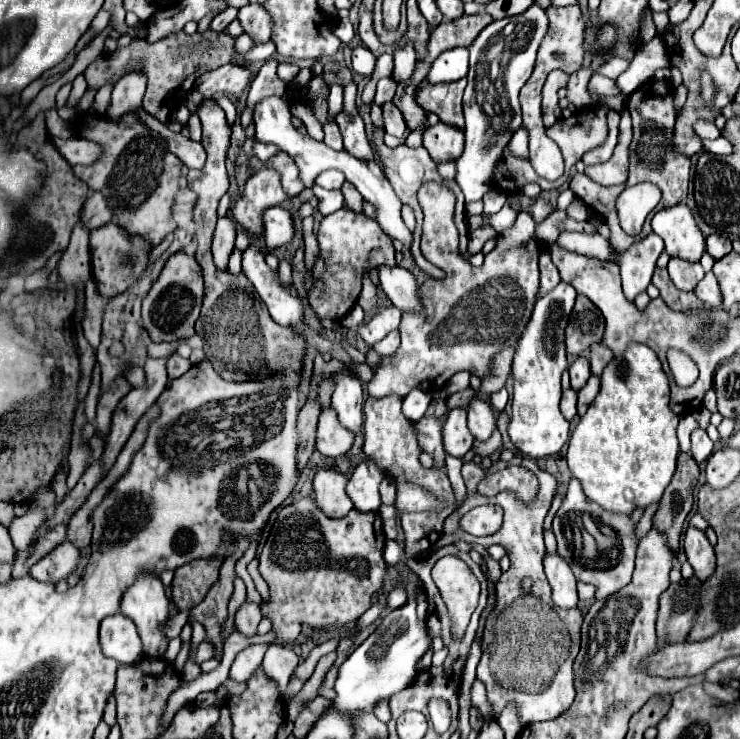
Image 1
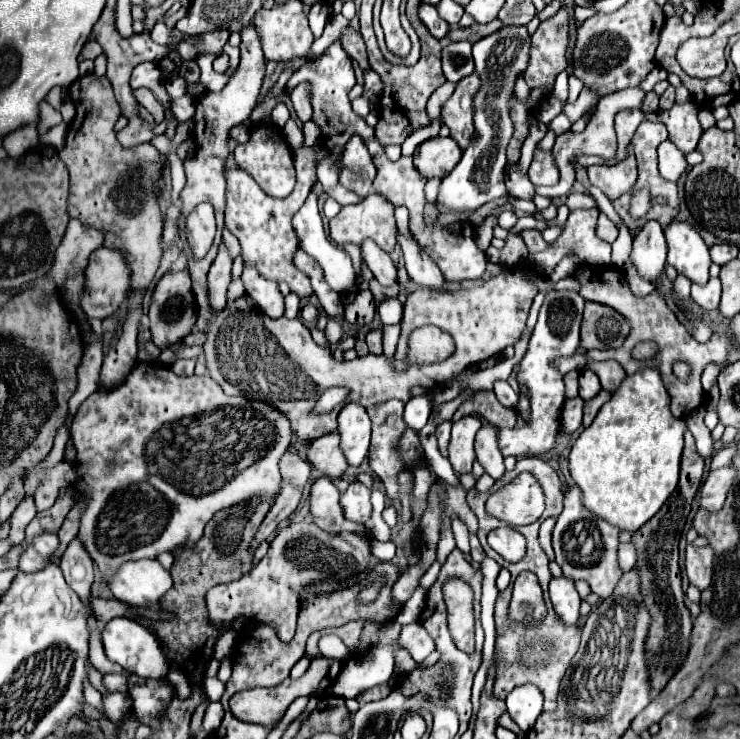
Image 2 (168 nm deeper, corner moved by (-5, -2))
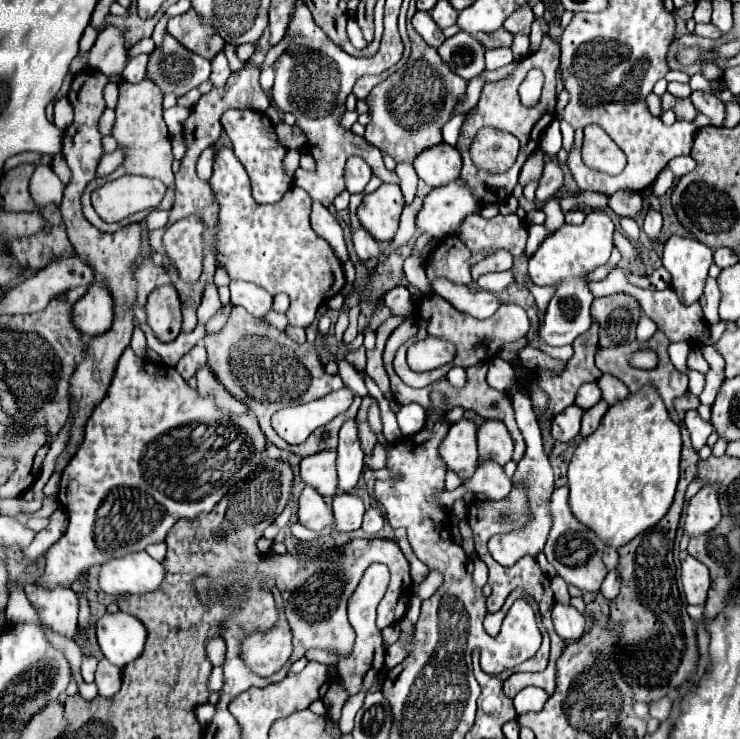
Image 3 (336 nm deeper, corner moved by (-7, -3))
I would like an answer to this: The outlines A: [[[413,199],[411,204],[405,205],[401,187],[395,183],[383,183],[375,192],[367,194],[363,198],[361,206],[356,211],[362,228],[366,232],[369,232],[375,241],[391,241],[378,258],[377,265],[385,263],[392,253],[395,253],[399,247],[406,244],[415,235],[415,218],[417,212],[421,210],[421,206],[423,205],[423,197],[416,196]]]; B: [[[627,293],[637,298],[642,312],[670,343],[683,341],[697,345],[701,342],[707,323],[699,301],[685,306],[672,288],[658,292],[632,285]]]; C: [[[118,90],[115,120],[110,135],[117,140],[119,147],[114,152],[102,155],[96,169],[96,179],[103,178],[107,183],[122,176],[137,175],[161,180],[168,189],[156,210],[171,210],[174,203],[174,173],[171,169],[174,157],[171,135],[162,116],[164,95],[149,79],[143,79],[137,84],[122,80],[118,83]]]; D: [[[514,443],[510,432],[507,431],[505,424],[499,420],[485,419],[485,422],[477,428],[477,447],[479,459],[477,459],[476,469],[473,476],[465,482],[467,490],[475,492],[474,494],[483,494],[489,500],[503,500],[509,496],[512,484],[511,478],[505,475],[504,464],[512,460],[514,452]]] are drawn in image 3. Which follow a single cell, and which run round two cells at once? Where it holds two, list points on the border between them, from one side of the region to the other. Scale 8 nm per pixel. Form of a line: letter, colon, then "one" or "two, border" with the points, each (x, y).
A: two, border (404, 204), (398, 216), (398, 225), (391, 240)
B: one
C: two, border (118, 147), (124, 152), (123, 159), (119, 165), (103, 178)
D: two, border (476, 467), (485, 460), (495, 461), (503, 467)

